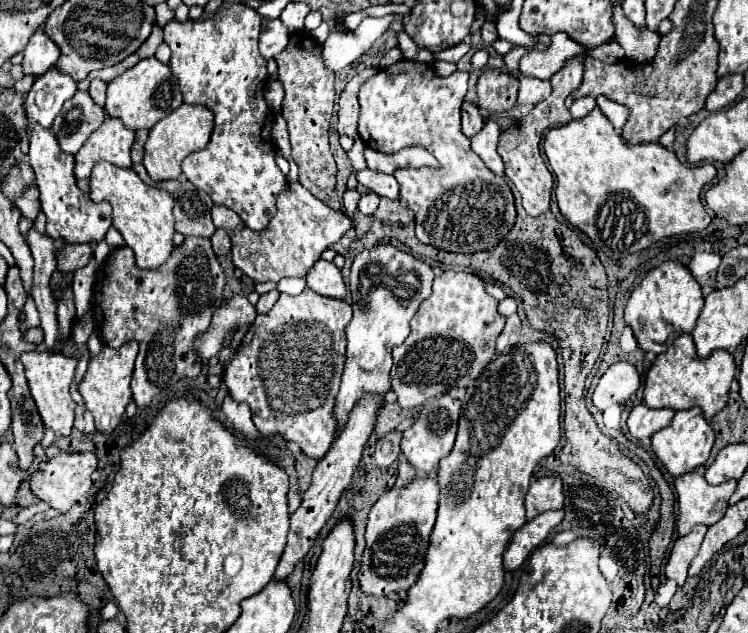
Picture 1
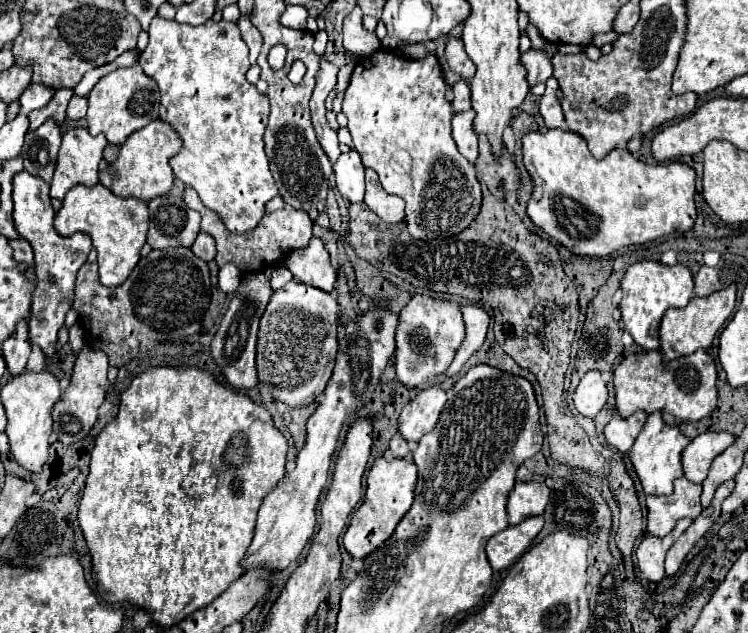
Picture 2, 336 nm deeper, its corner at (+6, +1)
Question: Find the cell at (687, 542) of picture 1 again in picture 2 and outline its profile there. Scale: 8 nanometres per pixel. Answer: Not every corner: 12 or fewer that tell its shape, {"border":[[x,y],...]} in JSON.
{"border":[[682,518],[676,528],[656,538],[644,534],[636,548],[638,570],[650,580],[664,578],[664,556],[690,526]]}

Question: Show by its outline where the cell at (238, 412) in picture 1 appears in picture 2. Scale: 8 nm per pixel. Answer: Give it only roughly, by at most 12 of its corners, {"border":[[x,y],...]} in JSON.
{"border":[[246,274],[210,352],[232,388],[254,388],[258,322],[272,296]]}

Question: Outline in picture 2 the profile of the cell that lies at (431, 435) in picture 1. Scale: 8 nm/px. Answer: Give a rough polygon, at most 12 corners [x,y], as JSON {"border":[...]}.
{"border":[[442,386],[424,388],[398,416],[398,432],[418,442],[446,404]]}

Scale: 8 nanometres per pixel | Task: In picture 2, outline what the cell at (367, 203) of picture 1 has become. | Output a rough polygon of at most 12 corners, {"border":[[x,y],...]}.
{"border":[[354,150],[334,164],[336,188],[364,200],[364,166]]}

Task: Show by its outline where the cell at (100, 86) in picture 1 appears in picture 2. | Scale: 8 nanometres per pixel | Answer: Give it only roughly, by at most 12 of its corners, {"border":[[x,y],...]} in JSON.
{"border":[[74,96],[66,116],[80,120],[86,116],[88,100]]}

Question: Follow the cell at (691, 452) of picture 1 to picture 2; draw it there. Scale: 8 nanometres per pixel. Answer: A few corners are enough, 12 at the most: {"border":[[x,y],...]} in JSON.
{"border":[[650,414],[628,458],[644,494],[668,496],[688,438]]}

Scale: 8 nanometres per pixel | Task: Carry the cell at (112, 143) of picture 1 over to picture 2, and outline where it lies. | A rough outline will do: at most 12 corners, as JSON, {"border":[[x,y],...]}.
{"border":[[70,128],[62,136],[50,196],[98,184],[102,134]]}

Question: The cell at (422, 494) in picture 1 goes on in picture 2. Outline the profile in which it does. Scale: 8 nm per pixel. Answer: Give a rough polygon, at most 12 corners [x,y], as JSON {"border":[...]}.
{"border":[[376,458],[342,544],[362,560],[414,502],[416,464]]}

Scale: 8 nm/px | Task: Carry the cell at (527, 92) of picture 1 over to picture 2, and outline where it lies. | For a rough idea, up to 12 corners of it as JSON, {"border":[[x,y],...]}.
{"border":[[532,46],[520,54],[528,84],[546,82],[552,64],[546,50]]}

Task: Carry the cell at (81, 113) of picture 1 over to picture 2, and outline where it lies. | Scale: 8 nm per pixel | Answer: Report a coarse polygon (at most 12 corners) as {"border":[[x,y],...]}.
{"border":[[44,122],[22,146],[24,170],[52,182],[62,134]]}

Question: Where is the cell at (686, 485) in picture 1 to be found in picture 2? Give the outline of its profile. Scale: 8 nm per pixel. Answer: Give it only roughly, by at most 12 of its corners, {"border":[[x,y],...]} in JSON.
{"border":[[682,476],[670,496],[646,496],[646,532],[664,536],[700,514],[700,484]]}

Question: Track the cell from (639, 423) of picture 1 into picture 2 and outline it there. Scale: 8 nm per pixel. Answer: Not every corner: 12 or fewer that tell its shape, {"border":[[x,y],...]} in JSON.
{"border":[[646,412],[614,416],[604,438],[626,454],[646,422]]}

